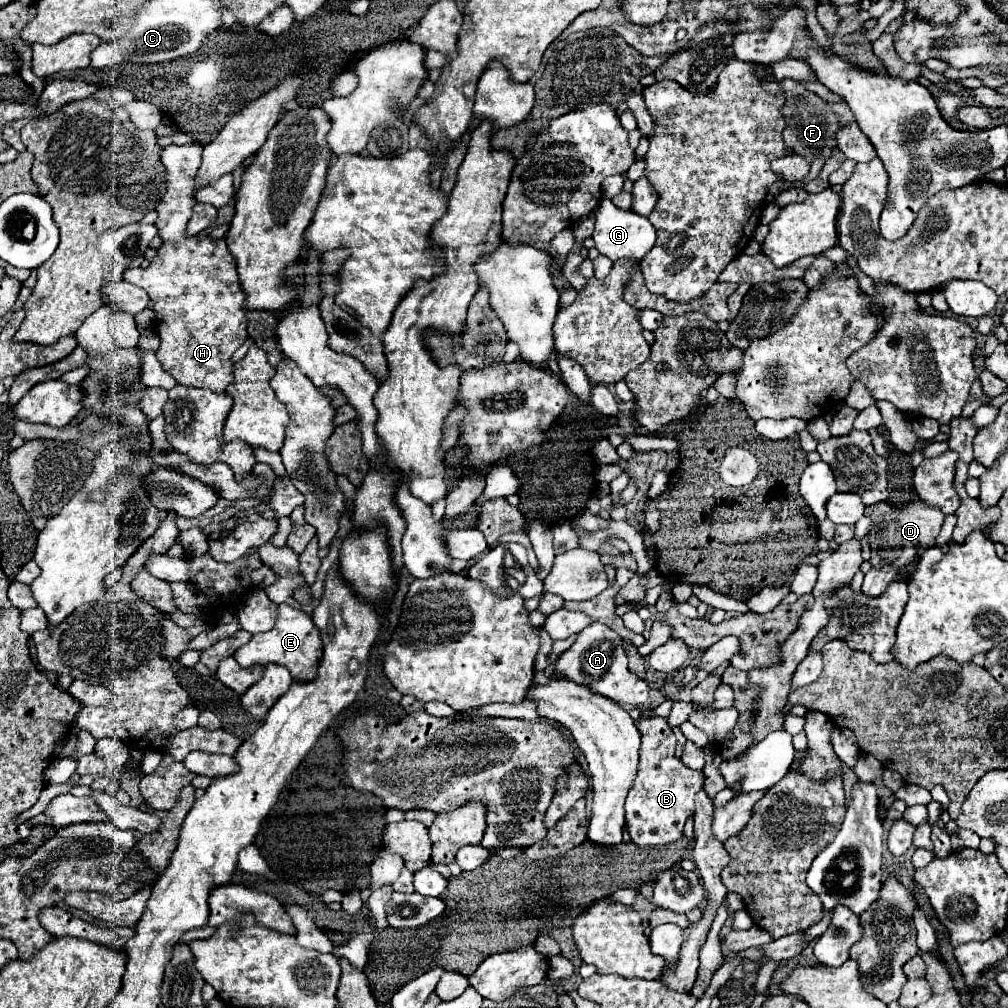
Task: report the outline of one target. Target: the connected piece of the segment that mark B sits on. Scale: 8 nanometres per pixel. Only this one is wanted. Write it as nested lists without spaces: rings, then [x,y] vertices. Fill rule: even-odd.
[[[666,718],[638,720],[641,734],[640,764],[632,790],[626,798],[626,828],[638,846],[662,846],[676,842],[682,836],[684,822],[694,814],[694,796],[704,784],[700,770],[690,770],[682,760],[674,758],[676,736]]]

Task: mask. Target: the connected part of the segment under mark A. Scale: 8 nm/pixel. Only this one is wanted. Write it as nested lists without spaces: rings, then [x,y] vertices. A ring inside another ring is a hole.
[[[604,624],[584,628],[576,642],[554,662],[554,672],[566,680],[574,680],[576,684],[586,684],[586,688],[594,688],[594,692],[602,692],[602,696],[610,696],[610,700],[616,704],[632,704],[634,708],[642,710],[648,702],[648,684],[628,672],[622,638]]]

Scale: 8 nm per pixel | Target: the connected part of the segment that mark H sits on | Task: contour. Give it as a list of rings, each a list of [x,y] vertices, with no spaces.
[[[188,142],[188,144],[182,144],[182,146],[176,146],[176,144],[170,144],[170,146],[166,146],[166,148],[162,148],[162,154],[160,154],[160,162],[164,164],[164,168],[166,168],[166,194],[162,196],[162,200],[160,200],[160,204],[156,206],[156,212],[158,212],[158,220],[156,220],[156,228],[158,228],[158,236],[164,240],[164,246],[160,248],[160,252],[158,252],[158,256],[150,262],[150,268],[134,268],[134,270],[126,270],[124,272],[124,278],[128,280],[128,282],[132,282],[132,284],[136,284],[136,286],[142,286],[148,294],[150,294],[150,298],[152,298],[152,302],[154,302],[154,322],[158,324],[156,326],[156,332],[158,332],[158,336],[160,336],[160,340],[162,340],[162,344],[160,344],[160,350],[156,352],[156,358],[160,360],[160,364],[162,364],[162,368],[168,372],[168,374],[172,374],[174,378],[176,378],[176,382],[178,384],[182,384],[182,386],[192,386],[192,388],[202,388],[202,390],[212,390],[212,392],[224,392],[226,390],[226,386],[230,384],[230,380],[232,380],[232,362],[230,362],[230,358],[232,358],[232,354],[246,342],[246,338],[248,338],[248,334],[246,334],[246,310],[242,308],[242,304],[244,304],[244,292],[242,292],[242,288],[240,288],[240,280],[238,280],[238,272],[236,272],[236,262],[234,262],[234,258],[230,256],[230,252],[228,252],[228,248],[226,248],[226,242],[224,240],[212,240],[210,236],[186,236],[186,222],[190,220],[190,216],[192,216],[192,208],[194,208],[194,186],[196,186],[196,172],[198,172],[198,168],[200,168],[200,156],[202,156],[202,146],[200,144],[196,144],[196,142]]]

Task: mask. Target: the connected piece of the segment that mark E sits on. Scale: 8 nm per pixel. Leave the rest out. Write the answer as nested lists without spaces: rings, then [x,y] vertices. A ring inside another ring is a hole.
[[[286,604],[278,606],[278,618],[276,618],[276,624],[270,632],[254,634],[250,638],[250,642],[246,642],[234,654],[238,664],[242,664],[244,668],[248,668],[252,664],[262,664],[264,666],[264,664],[274,662],[274,664],[286,666],[290,670],[290,674],[298,680],[314,678],[314,670],[318,666],[320,656],[322,656],[322,640],[320,640],[318,628],[314,628],[314,622],[312,622],[310,614],[306,614],[304,610],[290,608]]]

